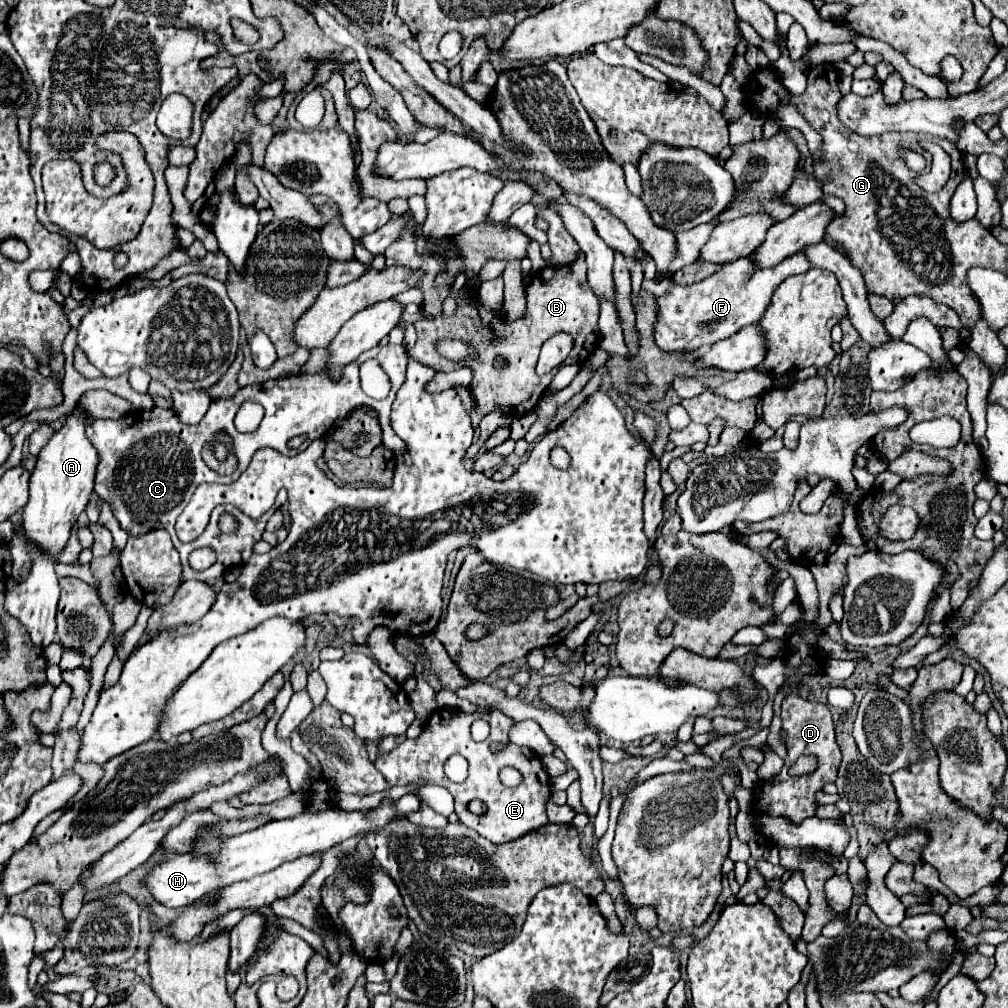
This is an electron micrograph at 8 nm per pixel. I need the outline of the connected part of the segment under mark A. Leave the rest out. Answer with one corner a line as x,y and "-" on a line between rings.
76,407
38,453
36,469
30,477
30,499
22,517
22,529
26,537
50,553
50,557
64,549
72,525
88,505
88,497
94,489
96,463
96,449
86,439
86,411

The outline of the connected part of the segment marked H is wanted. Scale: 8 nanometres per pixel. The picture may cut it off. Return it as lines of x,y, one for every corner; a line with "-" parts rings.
406,793
396,801
384,799
378,807
368,811
344,811
340,807
328,807
324,811
302,811
300,815
268,821
258,829
234,835
222,845
220,851
214,851
210,855
172,855
168,861
160,863
158,867
154,867
154,871
150,871
150,875
146,877
146,885
152,891
154,899
166,907
192,905
196,899
216,887
226,887
234,881
252,879
302,855
324,853
332,845
338,845
356,835
366,835
368,831
380,831
394,819
408,817
414,811
420,811
420,799
412,793

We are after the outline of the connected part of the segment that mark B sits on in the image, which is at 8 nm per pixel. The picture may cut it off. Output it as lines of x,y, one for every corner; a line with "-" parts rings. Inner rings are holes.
402,233
400,241
396,241
394,245
390,245
386,249
386,265
404,265
404,267
410,267
410,269
424,269
424,277
420,281
420,289
424,291
424,303
420,307
420,311
424,315
436,315
436,321
416,321
414,327
416,327
416,333
418,333
418,339
416,339
416,345
412,351
426,351
426,345
436,345
436,337
456,337
456,339
464,339
466,343
470,343
476,351
478,351
478,357
474,357
472,361
468,361
466,365
470,365
474,369
474,381
472,381
472,393
474,393
474,399
476,399
476,411
472,413
472,423
474,423
474,429
478,429
478,423
482,419
482,415
490,413
490,411
502,411
506,415
524,415
524,413
530,413
534,409
534,405
538,403
540,395
544,393
546,389
546,377
538,377
536,375
536,359
538,359
538,353
540,353
540,347
542,343
554,335
556,331
566,331
574,337
574,349
570,351
566,363
584,363
590,355
592,349
596,349
598,345
598,315
600,315
600,301
596,299
594,291
588,287
588,281
586,281
586,267
584,263
570,263
570,265
564,265
564,267
544,267
542,271
538,271
534,275
534,279
528,283
526,287
526,301
528,301
528,309
526,309
526,315
522,321
514,321
514,323
504,323
500,319
500,315
494,315
494,313
488,313
482,303
478,299
474,301
468,301
464,299
464,293
466,289
462,289
456,297
458,301
458,313
452,315
452,317
442,317
442,301
448,297
450,289
434,289
434,275
440,273
444,269
444,261
436,255
420,255
416,253
416,247
414,247
414,235
412,233
-
496,355
504,355
508,359
508,369
504,371
498,371
494,369
492,361

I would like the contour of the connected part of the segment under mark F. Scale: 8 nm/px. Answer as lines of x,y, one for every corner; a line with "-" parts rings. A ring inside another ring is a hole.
802,253
790,255
790,259
784,259
774,267
758,267
750,257
744,257
724,265
704,281
692,285
674,283
666,295
658,297
660,313
656,323
656,343
664,351
694,351
702,345
726,339
744,325
758,323
768,309
776,287
786,277
804,273
808,269
810,263

